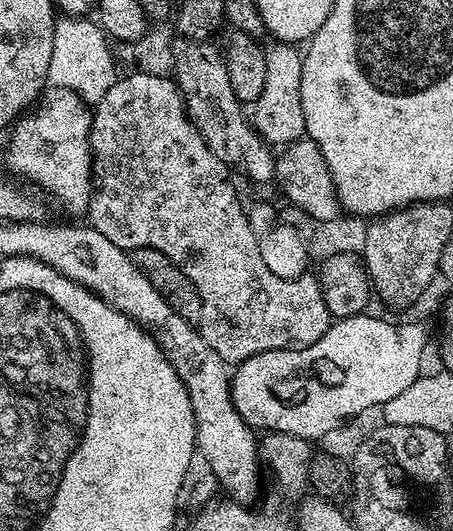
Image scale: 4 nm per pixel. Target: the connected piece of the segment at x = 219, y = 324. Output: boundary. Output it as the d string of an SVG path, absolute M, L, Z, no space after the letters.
M132 71L129 77L121 76L112 84L110 91L106 91L106 95L102 95L102 99L95 102L92 113L92 130L88 136L88 142L92 148L92 179L94 184L86 214L87 224L97 229L102 235L106 235L106 239L110 239L110 243L114 243L118 248L125 251L141 249L142 247L162 251L162 255L166 255L166 259L170 259L170 263L174 263L184 272L190 279L190 283L194 283L194 287L202 299L202 315L198 322L200 334L206 339L206 343L210 343L210 347L214 347L214 351L218 351L218 355L224 362L239 363L266 351L312 345L318 339L322 339L322 335L326 335L326 331L332 326L334 318L322 299L319 280L312 275L294 279L278 279L278 275L274 275L274 271L270 271L270 267L266 267L266 263L262 263L262 254L258 251L258 241L254 239L254 231L250 231L245 206L243 204L240 206L240 201L236 198L236 189L232 186L231 175L228 174L231 173L229 166L220 161L214 155L214 151L210 151L210 147L204 142L202 135L196 130L196 126L192 124L187 113L184 112L184 98L181 97L180 89L177 88L175 80L171 76L160 76L139 71Z

